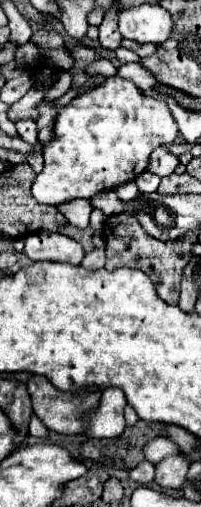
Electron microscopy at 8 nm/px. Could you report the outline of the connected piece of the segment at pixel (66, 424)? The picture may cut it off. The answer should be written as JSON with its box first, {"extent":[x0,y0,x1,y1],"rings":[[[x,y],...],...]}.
{"extent":[28,375,100,433],"rings":[[[34,375],[28,381],[28,393],[34,413],[42,423],[56,433],[82,433],[82,415],[98,405],[100,391],[66,393],[58,391],[44,375]]]}

